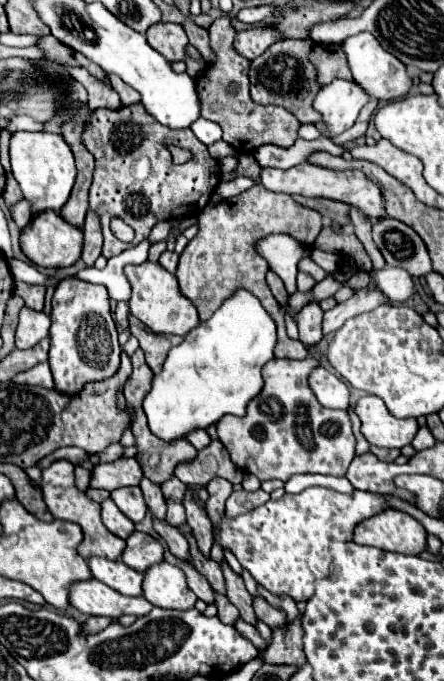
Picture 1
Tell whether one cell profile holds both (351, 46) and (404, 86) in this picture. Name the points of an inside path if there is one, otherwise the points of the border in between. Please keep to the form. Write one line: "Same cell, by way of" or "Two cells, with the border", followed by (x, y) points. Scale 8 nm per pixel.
Same cell, by way of (377, 73)

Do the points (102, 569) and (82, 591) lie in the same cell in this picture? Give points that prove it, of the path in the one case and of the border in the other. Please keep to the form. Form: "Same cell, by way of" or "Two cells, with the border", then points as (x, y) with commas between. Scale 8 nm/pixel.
Two cells, with the border (94, 577), (103, 582), (103, 584), (110, 586), (113, 590), (117, 590), (123, 596), (143, 597)

